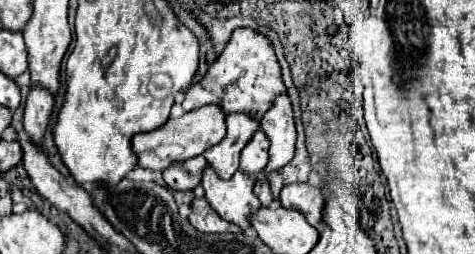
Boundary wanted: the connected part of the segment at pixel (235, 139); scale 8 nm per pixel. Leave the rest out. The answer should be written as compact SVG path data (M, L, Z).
M231 113L225 117L225 123L225 139L203 153L207 163L213 165L221 179L233 177L233 173L239 169L239 153L251 141L253 133L259 129L259 123L247 113Z

